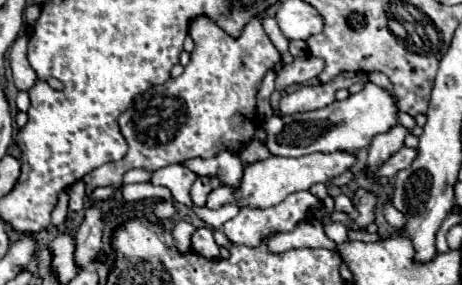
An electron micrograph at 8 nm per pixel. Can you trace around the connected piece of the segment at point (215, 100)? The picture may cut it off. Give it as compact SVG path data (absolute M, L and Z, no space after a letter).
M196 18L190 24L196 42L184 74L140 94L120 116L118 124L128 142L128 152L118 162L108 162L84 176L88 186L122 188L122 176L132 168L156 172L190 158L214 158L222 150L238 154L260 126L256 94L264 74L280 60L278 50L262 28L260 18L244 26L240 38L230 38L210 18Z

